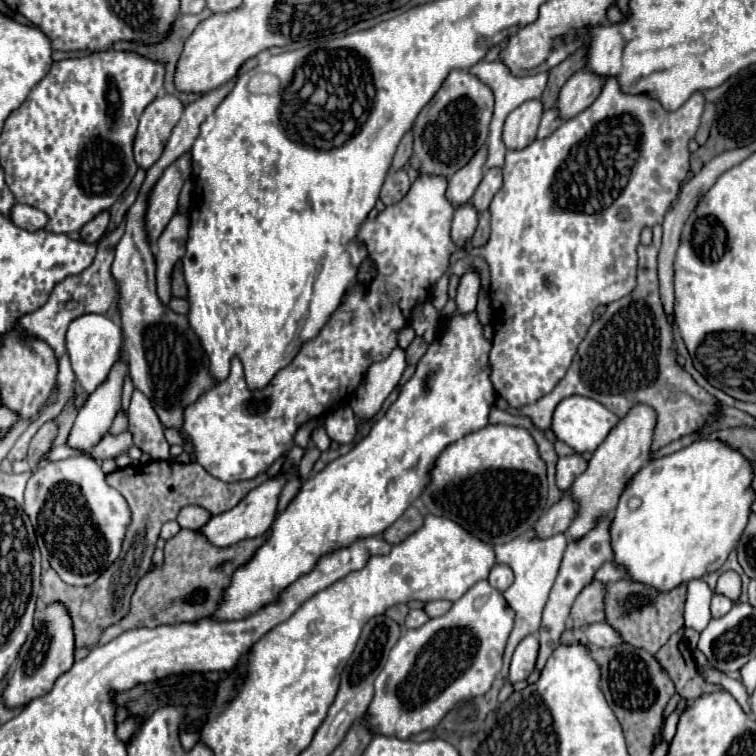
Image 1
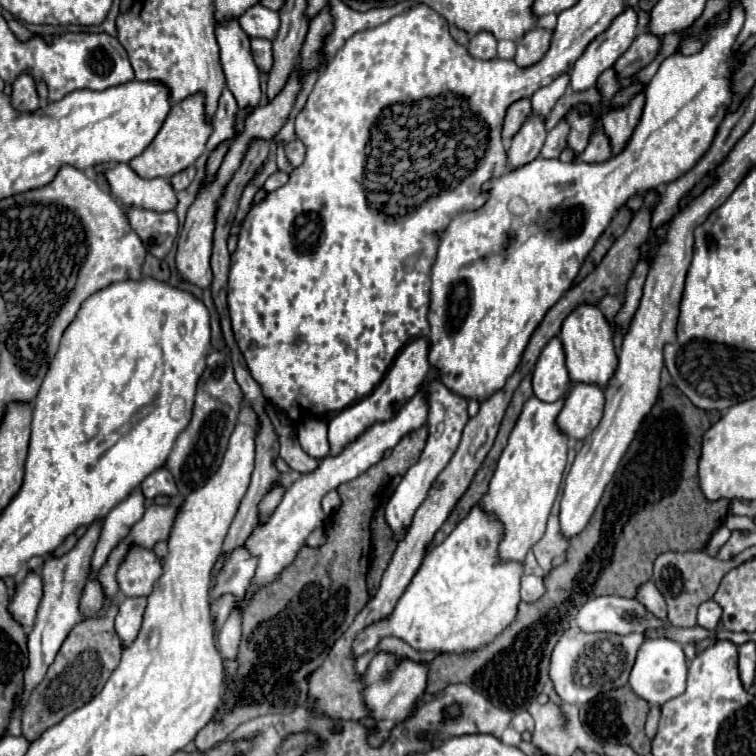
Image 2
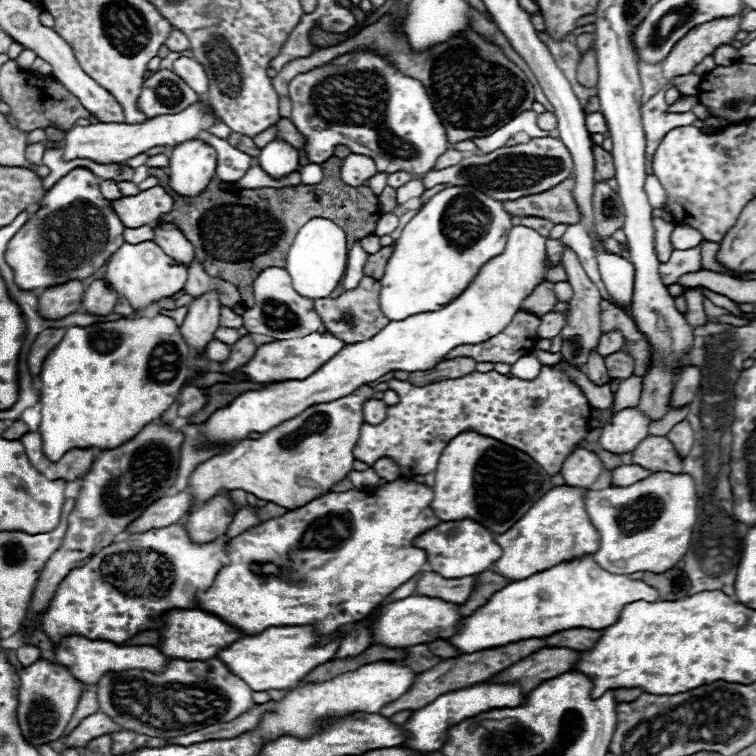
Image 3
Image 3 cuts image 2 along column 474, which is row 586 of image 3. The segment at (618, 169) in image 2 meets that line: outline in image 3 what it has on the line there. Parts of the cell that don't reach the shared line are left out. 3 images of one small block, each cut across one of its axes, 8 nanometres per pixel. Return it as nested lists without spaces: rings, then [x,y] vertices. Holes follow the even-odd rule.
[[[398,478],[372,492],[348,490],[326,494],[284,516],[252,526],[226,544],[230,564],[218,570],[212,586],[200,596],[198,606],[250,636],[270,626],[314,626],[318,634],[330,634],[346,624],[354,624],[368,616],[390,592],[408,582],[426,564],[426,552],[414,548],[412,540],[440,524],[430,510],[430,502],[432,488]],[[264,562],[274,564],[276,572],[270,576],[256,576],[250,572],[252,564]]]

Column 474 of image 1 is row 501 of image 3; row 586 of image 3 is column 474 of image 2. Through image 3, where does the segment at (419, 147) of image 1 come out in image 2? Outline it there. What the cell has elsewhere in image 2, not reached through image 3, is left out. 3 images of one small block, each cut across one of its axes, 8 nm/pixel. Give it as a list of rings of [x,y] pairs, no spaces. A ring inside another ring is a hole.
[[[478,32],[468,44],[468,52],[480,60],[496,58],[496,38],[490,32]]]

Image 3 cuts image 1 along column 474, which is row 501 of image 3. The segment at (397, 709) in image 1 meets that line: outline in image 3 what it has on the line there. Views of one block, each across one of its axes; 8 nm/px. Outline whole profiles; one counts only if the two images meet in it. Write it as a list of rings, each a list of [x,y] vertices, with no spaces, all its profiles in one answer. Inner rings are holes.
[[[656,472],[632,486],[586,490],[586,512],[600,534],[600,548],[592,558],[612,574],[666,572],[688,552],[698,518],[696,488],[688,474]]]

